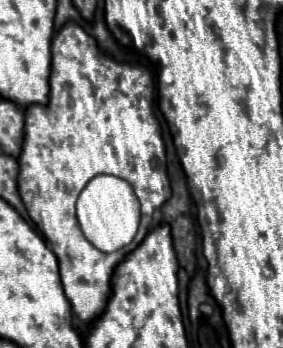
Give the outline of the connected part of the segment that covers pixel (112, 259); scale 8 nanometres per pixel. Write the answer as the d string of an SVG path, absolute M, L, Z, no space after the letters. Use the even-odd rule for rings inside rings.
M66 24L62 32L58 32L52 40L52 80L50 80L50 102L48 106L30 106L26 110L26 126L24 126L24 146L18 158L20 172L18 188L22 192L22 202L44 234L48 248L58 256L60 262L60 278L66 292L66 298L72 304L76 318L90 326L96 318L100 318L106 310L106 304L112 296L112 276L116 266L140 246L146 234L152 228L152 216L162 204L172 196L170 180L166 174L166 148L160 134L160 124L152 114L152 100L154 100L154 82L146 68L118 64L110 56L106 56L96 40L88 36L80 26ZM98 174L112 174L118 176L134 188L140 206L142 206L142 222L138 236L134 242L118 252L104 254L94 248L78 228L76 218L76 200L82 188Z

